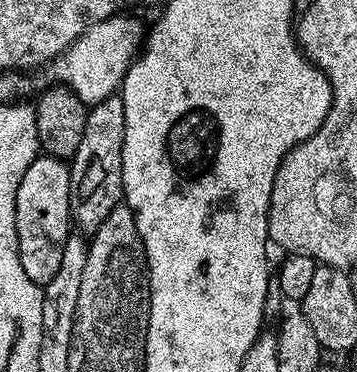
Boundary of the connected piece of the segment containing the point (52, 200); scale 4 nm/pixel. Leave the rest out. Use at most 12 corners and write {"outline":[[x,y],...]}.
{"outline":[[41,154],[16,198],[30,281],[58,273],[71,223],[69,164]]}

